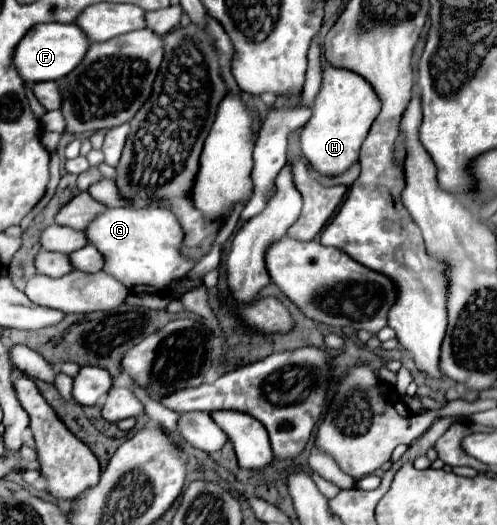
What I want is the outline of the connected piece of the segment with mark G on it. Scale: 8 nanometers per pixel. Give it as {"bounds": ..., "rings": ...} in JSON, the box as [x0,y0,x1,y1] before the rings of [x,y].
{"bounds":[86,208,194,294],"rings":[[[106,208],[88,226],[86,238],[104,256],[104,272],[120,280],[132,292],[152,290],[164,294],[174,278],[182,278],[194,262],[180,256],[182,228],[174,214],[164,208]]]}

